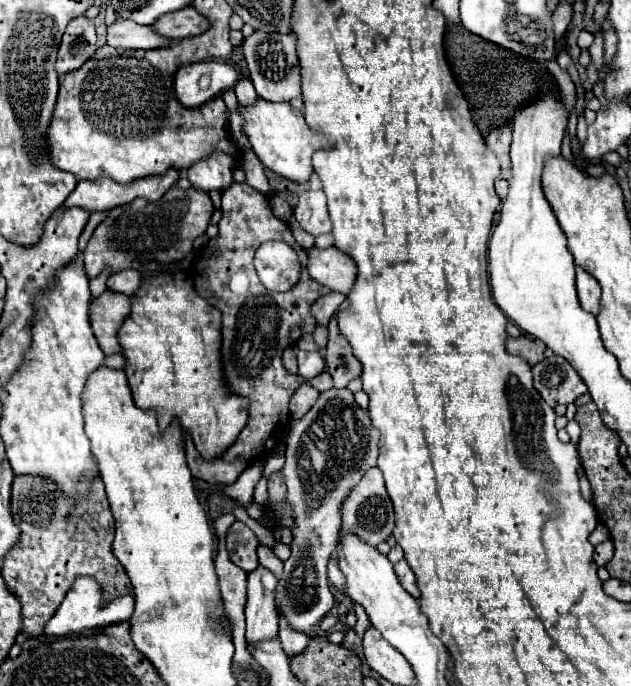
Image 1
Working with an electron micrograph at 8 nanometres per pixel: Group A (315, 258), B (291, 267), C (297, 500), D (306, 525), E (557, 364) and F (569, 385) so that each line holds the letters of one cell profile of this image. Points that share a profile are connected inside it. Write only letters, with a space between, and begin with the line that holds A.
A
B
C D
E F

